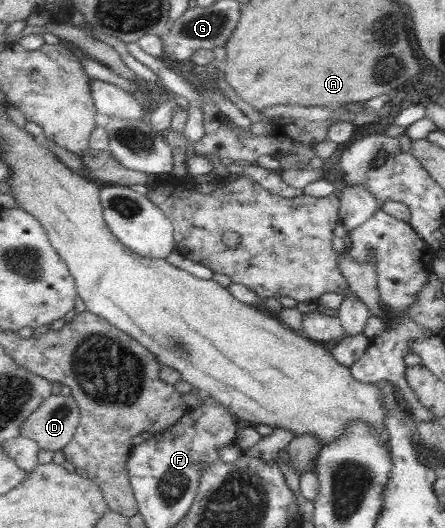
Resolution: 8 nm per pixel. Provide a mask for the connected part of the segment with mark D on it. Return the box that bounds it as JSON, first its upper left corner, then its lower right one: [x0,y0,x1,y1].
[21,394,81,451]

